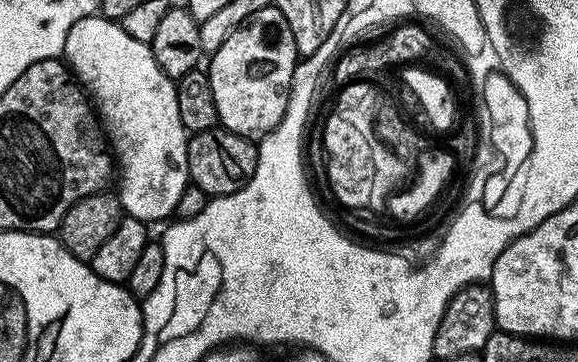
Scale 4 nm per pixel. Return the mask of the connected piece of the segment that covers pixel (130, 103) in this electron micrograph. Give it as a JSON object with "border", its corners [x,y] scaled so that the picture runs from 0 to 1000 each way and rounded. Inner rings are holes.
{"border":[[[163,44],[137,55],[137,66],[130,66],[123,88],[116,88],[109,160],[126,213],[157,273],[187,401],[199,428],[199,459],[206,481],[209,470],[206,544],[211,583],[221,599],[237,602],[253,619],[284,616],[298,605],[310,564],[310,541],[317,541],[320,517],[329,511],[324,453],[327,381],[310,331],[301,218],[291,215],[275,188],[260,119],[227,110],[227,99],[220,99],[220,88],[213,88],[209,69],[197,52]]]}

